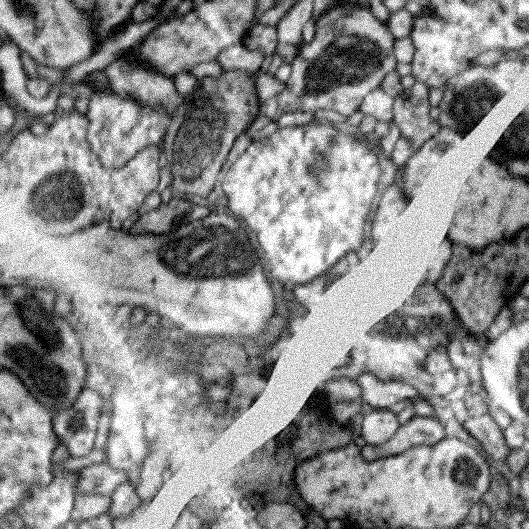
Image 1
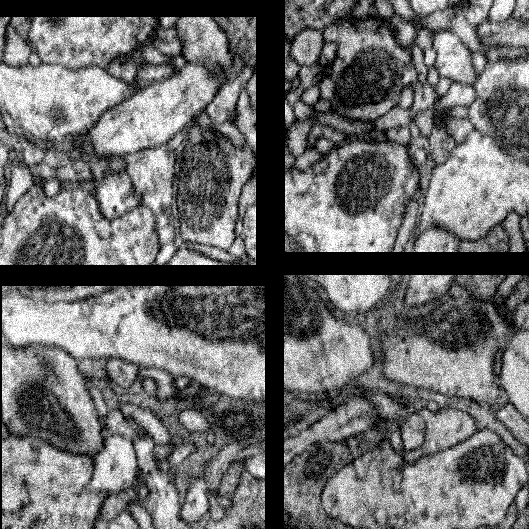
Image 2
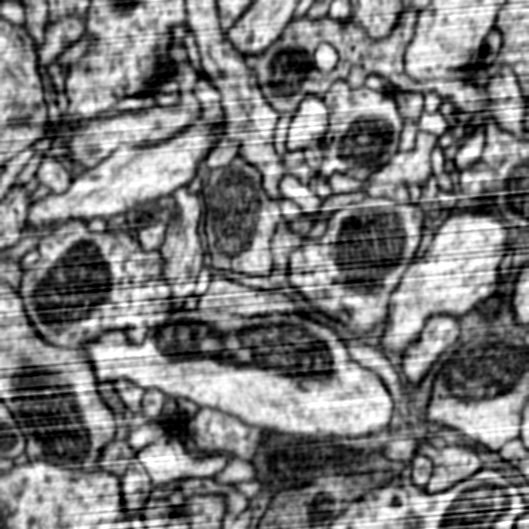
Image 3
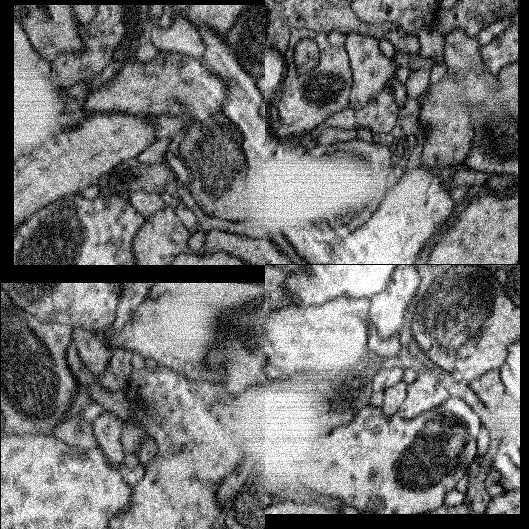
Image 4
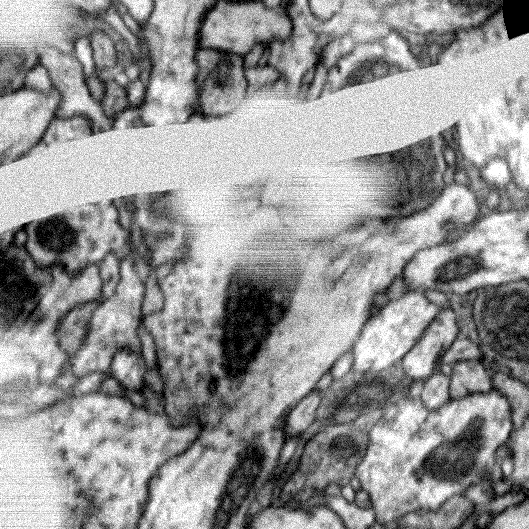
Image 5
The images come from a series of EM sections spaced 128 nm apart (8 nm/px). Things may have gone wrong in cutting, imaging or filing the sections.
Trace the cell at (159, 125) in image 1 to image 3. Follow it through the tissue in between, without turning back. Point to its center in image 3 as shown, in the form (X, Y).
(152, 238)

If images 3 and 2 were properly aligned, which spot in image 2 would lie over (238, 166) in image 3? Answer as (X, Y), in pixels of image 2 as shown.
(208, 128)

